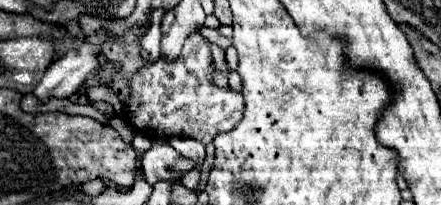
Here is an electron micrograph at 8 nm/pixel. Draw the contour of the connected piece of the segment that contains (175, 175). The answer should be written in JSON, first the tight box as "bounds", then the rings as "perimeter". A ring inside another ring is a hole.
{"bounds":[141,144,193,184],"perimeter":[[[153,144],[141,160],[141,168],[149,184],[155,184],[159,180],[179,180],[181,174],[191,170],[193,166],[193,160],[181,156],[169,144]]]}

